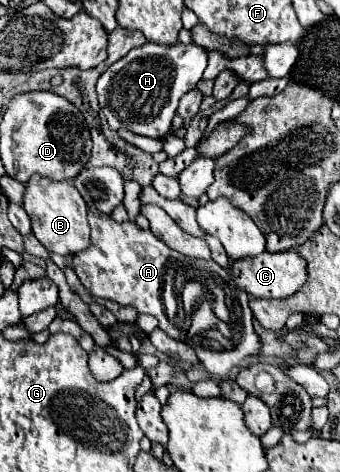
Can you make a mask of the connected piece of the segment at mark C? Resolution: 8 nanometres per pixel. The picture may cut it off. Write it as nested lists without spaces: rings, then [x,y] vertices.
[[[297,250],[277,254],[263,252],[253,258],[241,258],[231,264],[231,272],[235,276],[235,284],[255,298],[287,298],[307,282],[307,262]]]

